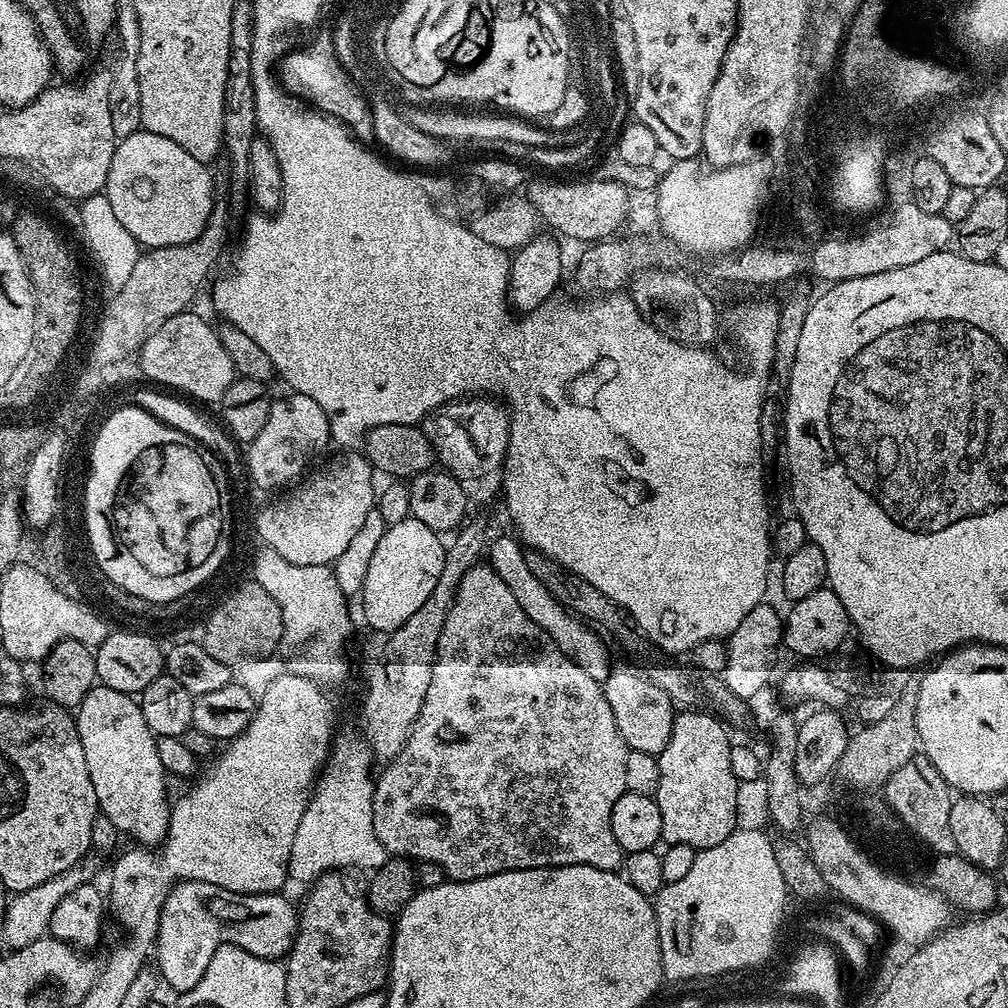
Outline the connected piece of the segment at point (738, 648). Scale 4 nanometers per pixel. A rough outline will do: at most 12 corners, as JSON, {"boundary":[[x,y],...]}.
{"boundary":[[761,602],[726,637],[722,679],[744,701],[768,684],[784,621]]}

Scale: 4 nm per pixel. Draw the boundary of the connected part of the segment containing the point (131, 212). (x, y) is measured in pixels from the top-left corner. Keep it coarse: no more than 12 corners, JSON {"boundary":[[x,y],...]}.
{"boundary":[[143,128],[103,195],[143,247],[185,245],[212,212],[205,161]]}

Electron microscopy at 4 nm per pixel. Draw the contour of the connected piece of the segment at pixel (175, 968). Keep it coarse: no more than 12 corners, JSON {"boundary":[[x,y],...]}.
{"boundary":[[201,880],[175,883],[154,945],[173,993],[232,944],[287,957],[297,905]]}

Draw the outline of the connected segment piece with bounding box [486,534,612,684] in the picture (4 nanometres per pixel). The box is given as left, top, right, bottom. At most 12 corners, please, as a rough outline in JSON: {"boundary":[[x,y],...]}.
{"boundary":[[507,534],[486,560],[526,616],[602,684],[601,638],[556,602]]}

